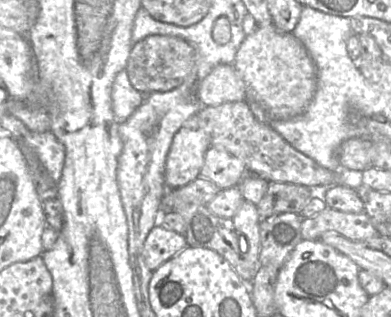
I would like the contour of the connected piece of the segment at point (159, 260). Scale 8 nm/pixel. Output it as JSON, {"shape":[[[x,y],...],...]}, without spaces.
{"shape":[[[155,226],[144,242],[142,255],[146,266],[154,271],[186,247],[184,235]]]}

